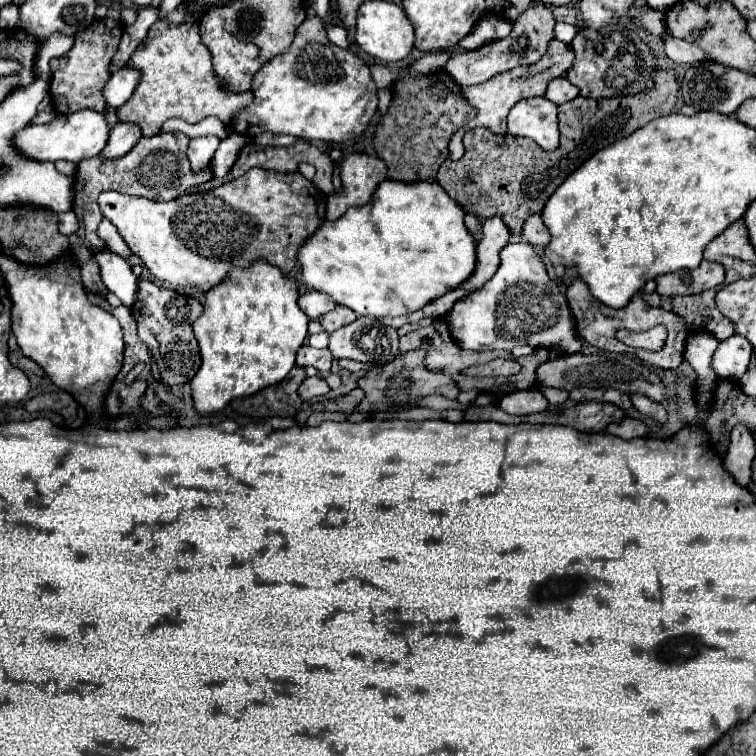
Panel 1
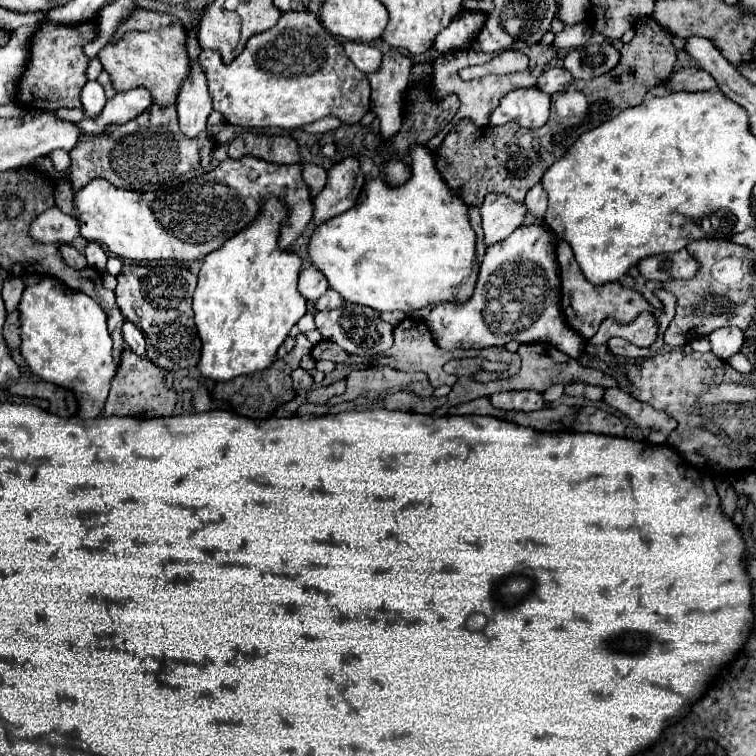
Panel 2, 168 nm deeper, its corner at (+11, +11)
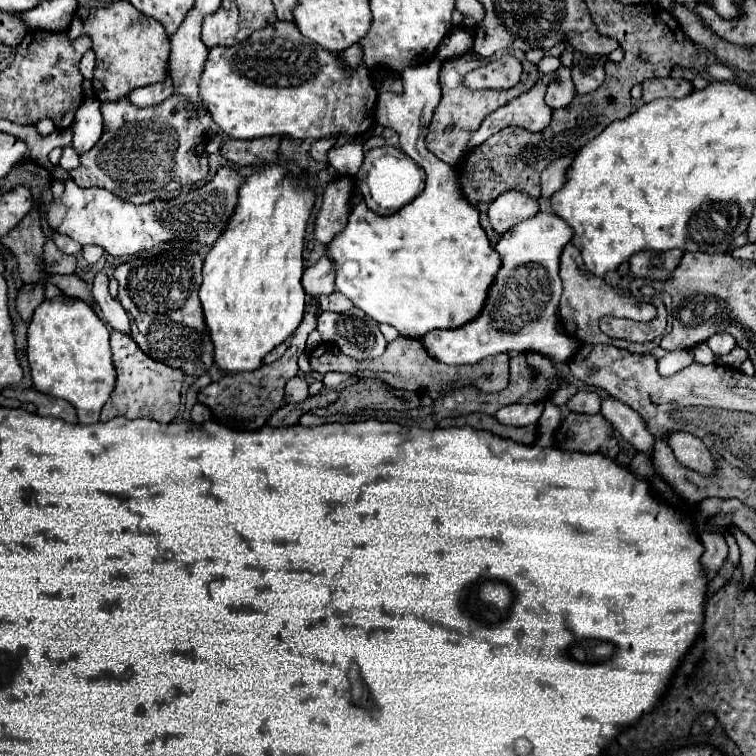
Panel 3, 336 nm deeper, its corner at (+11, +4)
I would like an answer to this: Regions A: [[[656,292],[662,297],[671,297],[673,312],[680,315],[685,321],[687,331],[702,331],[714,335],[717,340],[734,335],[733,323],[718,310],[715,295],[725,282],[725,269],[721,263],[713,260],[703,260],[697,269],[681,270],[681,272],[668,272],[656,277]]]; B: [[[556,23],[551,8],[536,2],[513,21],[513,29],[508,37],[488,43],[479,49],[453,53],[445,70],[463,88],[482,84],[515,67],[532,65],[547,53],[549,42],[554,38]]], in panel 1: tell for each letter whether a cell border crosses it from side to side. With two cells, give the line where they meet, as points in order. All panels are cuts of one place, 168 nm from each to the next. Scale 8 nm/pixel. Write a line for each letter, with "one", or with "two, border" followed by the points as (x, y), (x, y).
A: two, border (723, 284), (721, 283), (693, 294), (676, 295), (672, 298)
B: one

